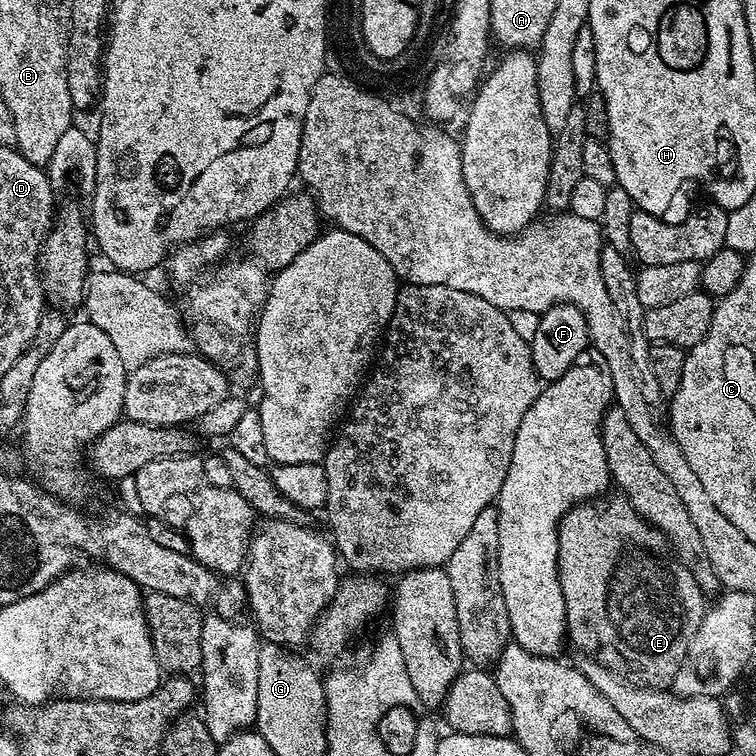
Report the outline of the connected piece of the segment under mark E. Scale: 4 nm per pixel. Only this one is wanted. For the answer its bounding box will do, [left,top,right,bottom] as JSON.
[558,494,706,686]

